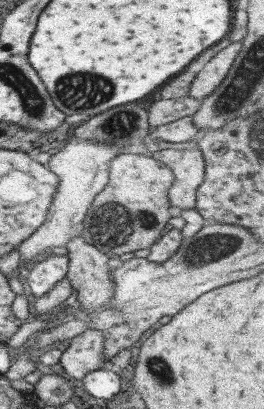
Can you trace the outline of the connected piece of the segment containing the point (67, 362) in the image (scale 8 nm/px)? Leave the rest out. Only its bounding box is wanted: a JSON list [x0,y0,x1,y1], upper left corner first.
[58,329,105,383]

